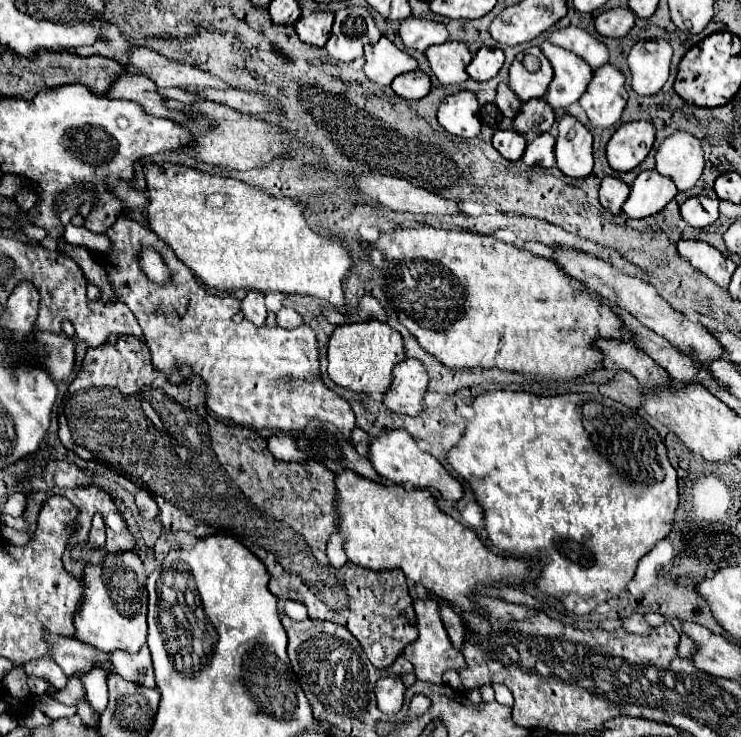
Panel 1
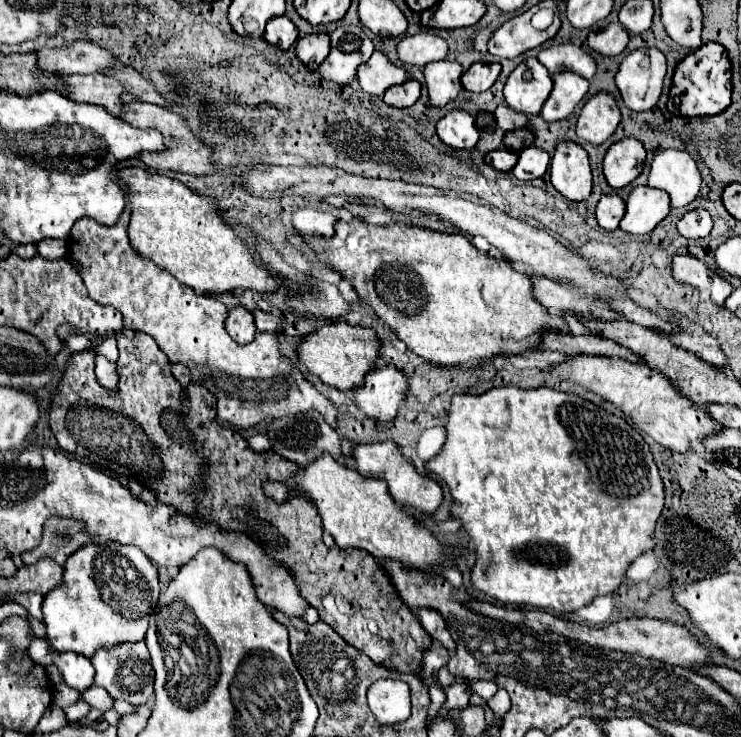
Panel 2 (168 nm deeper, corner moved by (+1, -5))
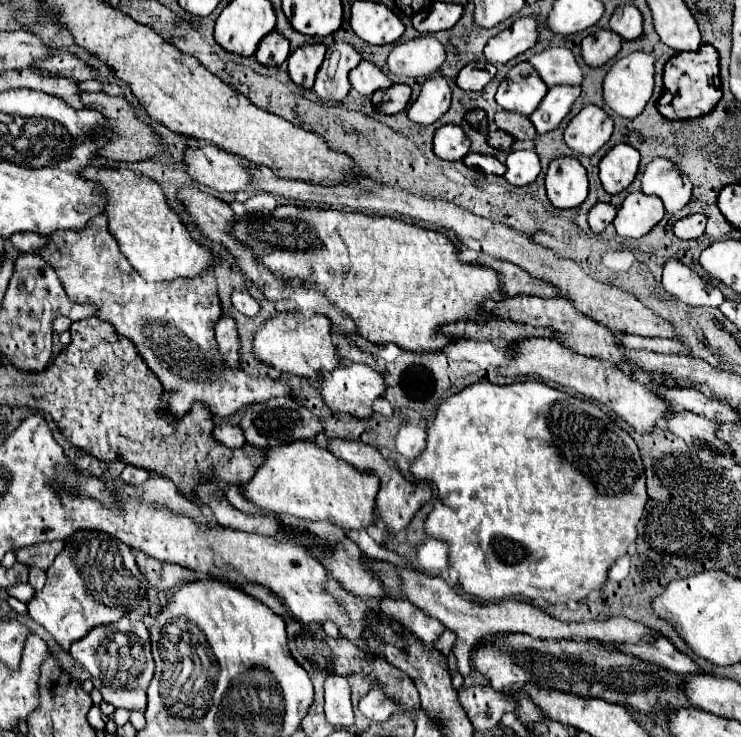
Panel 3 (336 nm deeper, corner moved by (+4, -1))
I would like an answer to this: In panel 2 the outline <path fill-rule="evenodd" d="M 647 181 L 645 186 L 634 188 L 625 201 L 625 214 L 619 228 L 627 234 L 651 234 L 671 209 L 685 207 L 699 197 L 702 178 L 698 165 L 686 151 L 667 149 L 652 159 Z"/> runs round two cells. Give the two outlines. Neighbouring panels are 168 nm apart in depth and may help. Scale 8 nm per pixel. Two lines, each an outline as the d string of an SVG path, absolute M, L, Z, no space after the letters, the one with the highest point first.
M667 149L652 159L645 186L664 191L671 209L680 209L699 197L701 174L686 151Z
M638 186L625 201L625 214L619 228L636 236L651 234L658 223L668 216L670 210L669 197L664 191Z

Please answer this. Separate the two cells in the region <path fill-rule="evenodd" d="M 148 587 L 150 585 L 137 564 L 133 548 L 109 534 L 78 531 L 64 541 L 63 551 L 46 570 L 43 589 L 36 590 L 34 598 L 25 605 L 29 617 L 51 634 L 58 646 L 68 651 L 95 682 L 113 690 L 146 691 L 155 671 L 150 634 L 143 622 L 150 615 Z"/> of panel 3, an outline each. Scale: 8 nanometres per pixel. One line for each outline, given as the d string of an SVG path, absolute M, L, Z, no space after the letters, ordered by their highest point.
M78 531L64 541L63 551L46 570L43 589L36 590L25 605L29 617L68 651L73 642L96 626L110 625L125 617L132 623L144 621L150 615L148 587L133 548L109 534Z
M127 617L110 625L96 626L84 638L73 642L69 654L91 674L95 682L113 690L147 690L153 679L155 663L150 634L143 621L132 623Z

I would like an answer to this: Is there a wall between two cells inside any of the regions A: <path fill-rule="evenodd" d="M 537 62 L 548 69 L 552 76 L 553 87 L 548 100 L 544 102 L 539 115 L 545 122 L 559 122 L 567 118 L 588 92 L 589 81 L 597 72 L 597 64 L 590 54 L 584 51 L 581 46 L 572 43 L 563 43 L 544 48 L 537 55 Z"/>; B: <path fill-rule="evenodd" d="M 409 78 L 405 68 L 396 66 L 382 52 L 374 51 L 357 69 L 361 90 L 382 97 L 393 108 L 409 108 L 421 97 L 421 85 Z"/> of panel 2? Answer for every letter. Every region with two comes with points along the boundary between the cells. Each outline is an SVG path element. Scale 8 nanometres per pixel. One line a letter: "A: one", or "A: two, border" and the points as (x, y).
A: two, border (552, 76), (560, 71), (568, 70), (578, 73), (589, 80)
B: two, border (407, 81), (390, 87), (382, 97)

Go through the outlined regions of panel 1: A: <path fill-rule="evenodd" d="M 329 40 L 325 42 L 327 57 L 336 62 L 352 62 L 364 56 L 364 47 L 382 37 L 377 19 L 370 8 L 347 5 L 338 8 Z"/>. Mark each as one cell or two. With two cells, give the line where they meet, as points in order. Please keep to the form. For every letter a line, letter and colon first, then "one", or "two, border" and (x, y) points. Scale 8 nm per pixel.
A: one

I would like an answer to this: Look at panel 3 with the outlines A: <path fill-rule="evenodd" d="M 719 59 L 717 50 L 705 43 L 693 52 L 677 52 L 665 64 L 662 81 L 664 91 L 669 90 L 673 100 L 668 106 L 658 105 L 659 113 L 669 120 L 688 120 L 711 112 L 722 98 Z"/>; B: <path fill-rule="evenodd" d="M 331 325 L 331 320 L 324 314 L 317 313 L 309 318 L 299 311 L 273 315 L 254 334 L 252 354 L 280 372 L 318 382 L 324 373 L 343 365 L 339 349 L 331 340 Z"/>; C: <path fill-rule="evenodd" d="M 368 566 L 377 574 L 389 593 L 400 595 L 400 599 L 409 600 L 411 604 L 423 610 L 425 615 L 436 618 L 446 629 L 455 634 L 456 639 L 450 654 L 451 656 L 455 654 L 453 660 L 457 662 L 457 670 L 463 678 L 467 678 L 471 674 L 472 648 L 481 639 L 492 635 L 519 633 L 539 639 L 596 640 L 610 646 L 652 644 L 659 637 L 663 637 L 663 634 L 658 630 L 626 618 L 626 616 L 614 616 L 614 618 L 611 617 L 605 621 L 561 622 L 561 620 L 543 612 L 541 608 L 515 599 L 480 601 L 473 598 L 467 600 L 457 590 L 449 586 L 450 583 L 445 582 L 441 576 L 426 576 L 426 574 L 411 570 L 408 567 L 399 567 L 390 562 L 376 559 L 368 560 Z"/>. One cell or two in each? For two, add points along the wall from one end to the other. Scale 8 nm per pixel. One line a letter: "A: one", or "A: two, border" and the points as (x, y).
A: one
B: one
C: one

